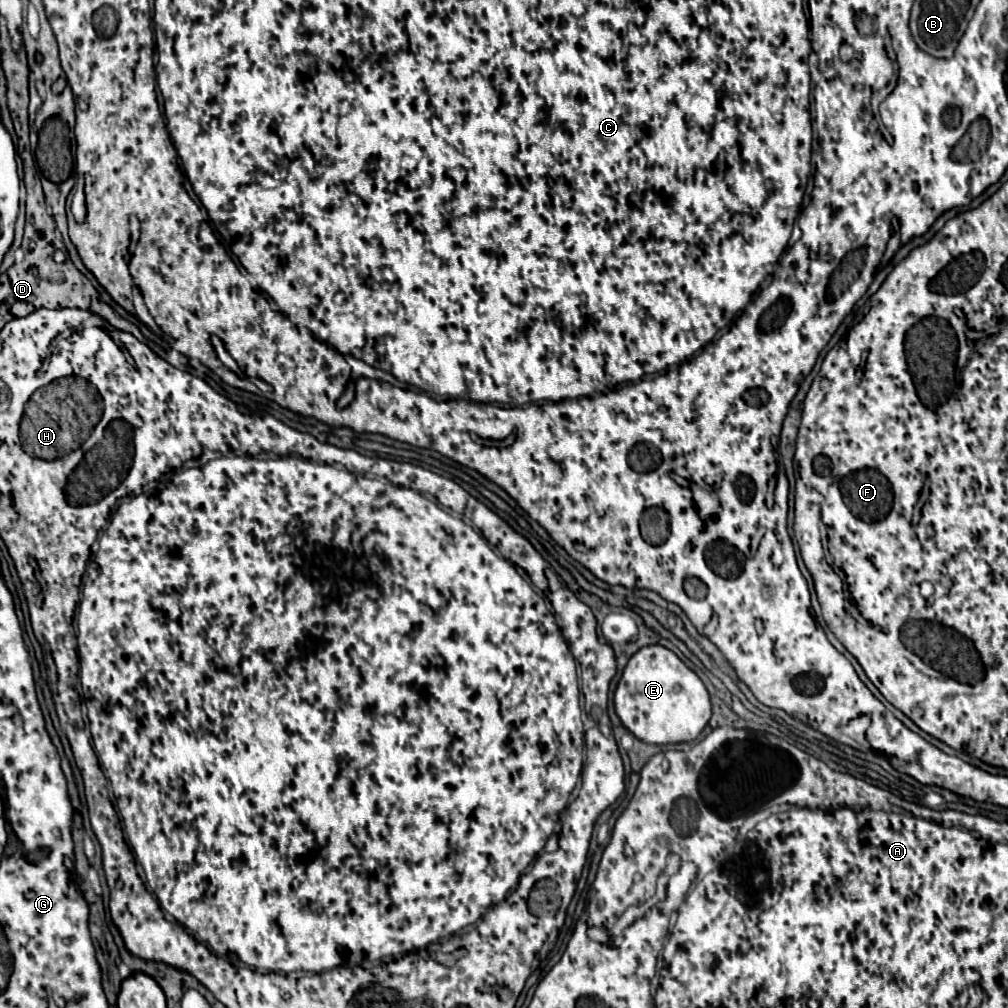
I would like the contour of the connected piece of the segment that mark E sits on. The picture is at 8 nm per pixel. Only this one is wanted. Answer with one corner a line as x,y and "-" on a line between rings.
647,645
627,663
615,689
615,713
639,741
653,745
693,741
711,719
709,693
703,681
669,649

